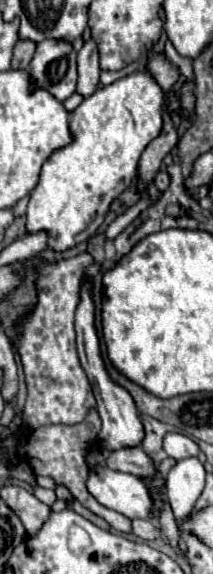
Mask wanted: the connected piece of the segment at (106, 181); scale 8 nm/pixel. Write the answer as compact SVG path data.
M149 70L133 72L109 86L103 86L93 96L83 100L79 108L71 114L71 144L67 144L63 150L53 152L53 156L43 164L39 184L31 192L29 206L27 206L27 230L47 230L49 232L49 248L51 250L67 250L79 242L89 240L95 230L101 226L109 204L131 184L137 162L143 150L149 146L151 140L155 140L163 130L163 110L165 110L165 94L163 88L157 84L153 74Z

